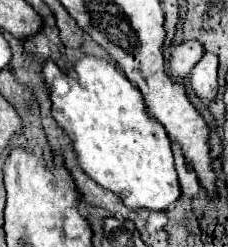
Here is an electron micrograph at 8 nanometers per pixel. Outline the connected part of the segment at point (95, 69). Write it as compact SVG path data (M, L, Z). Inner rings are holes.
M85 54L75 62L77 78L61 72L47 60L43 76L51 88L53 118L73 140L81 168L103 188L115 192L131 210L163 212L179 196L173 152L165 130L147 116L141 92L115 68L115 64Z

